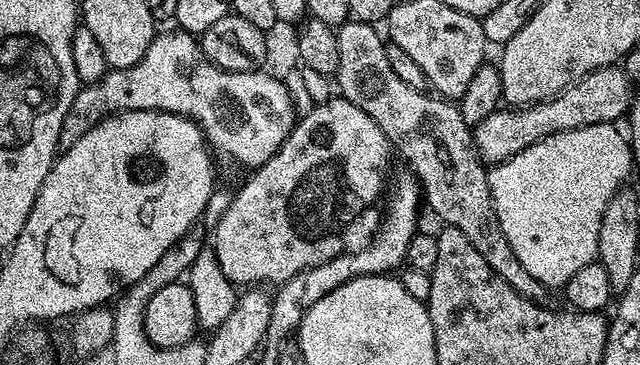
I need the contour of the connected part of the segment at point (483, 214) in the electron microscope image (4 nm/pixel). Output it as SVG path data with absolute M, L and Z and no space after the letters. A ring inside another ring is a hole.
M346 21L336 28L339 63L335 81L341 90L338 91L340 98L351 101L351 105L363 109L363 113L367 113L367 117L371 117L375 125L383 129L388 146L392 150L394 147L409 162L406 163L408 170L416 175L428 210L430 207L442 219L440 222L444 226L459 229L459 233L463 233L463 237L467 237L467 241L471 241L471 245L479 249L479 257L483 257L483 261L487 261L487 265L491 265L491 269L495 269L495 273L499 273L499 277L503 277L503 281L507 281L507 285L511 285L515 293L527 297L532 303L544 304L547 289L542 283L535 281L535 277L531 277L531 273L527 273L523 265L519 265L519 257L515 257L515 249L511 249L507 233L503 233L503 225L499 225L499 217L495 213L489 188L486 164L477 153L471 126L463 121L458 104L436 94L413 89L406 82L399 81L395 69L391 69L391 61L387 61L386 40L383 35L381 39L377 30L374 24L356 21Z

